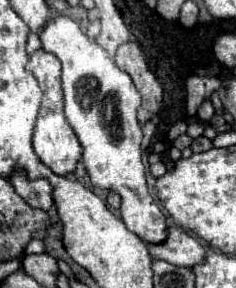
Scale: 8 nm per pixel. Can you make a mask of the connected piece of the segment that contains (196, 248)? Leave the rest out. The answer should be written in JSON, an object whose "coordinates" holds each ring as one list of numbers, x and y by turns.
{"coordinates":[[178,226,168,228,168,238,166,242,162,242,162,246,148,246,148,248,156,260,164,260,174,266,192,268,196,264,206,262,204,246]]}

